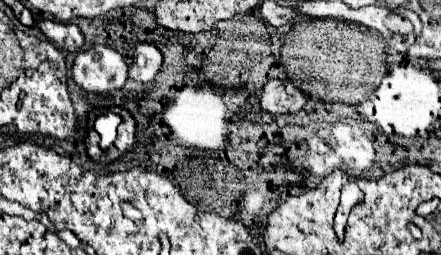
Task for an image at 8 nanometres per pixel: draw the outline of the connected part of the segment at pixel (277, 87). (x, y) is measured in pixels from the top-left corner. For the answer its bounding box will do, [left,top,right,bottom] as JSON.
[260,79,306,113]

